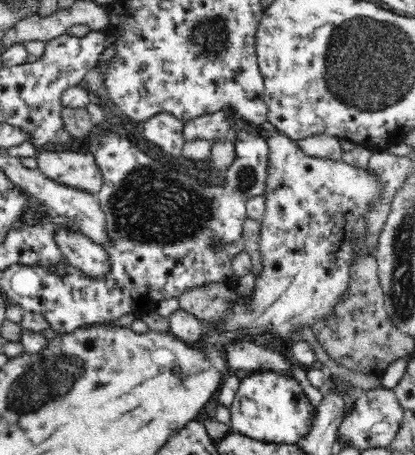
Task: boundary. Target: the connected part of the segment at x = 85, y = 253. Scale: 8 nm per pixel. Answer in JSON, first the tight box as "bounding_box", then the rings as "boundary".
{"bounding_box":[52,227,108,277],"boundary":[[[71,227],[56,229],[52,238],[70,265],[81,269],[88,277],[106,275],[108,252],[101,244],[94,243],[78,229]]]}

